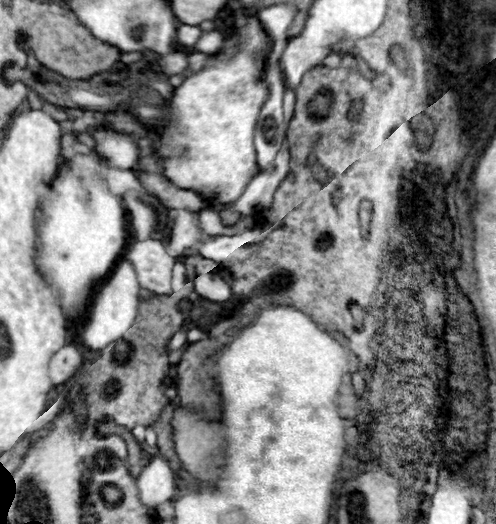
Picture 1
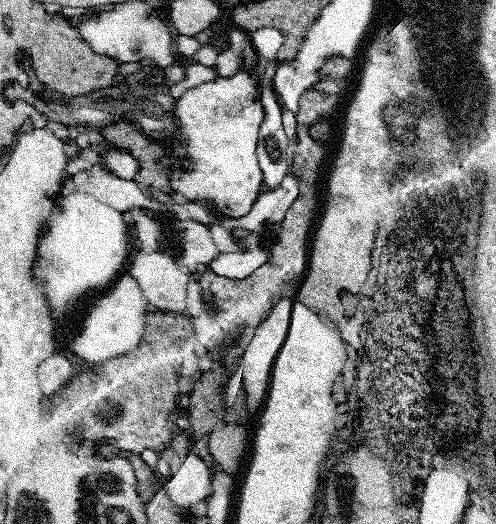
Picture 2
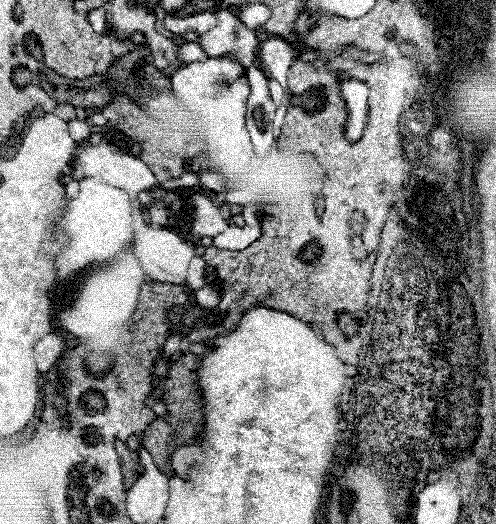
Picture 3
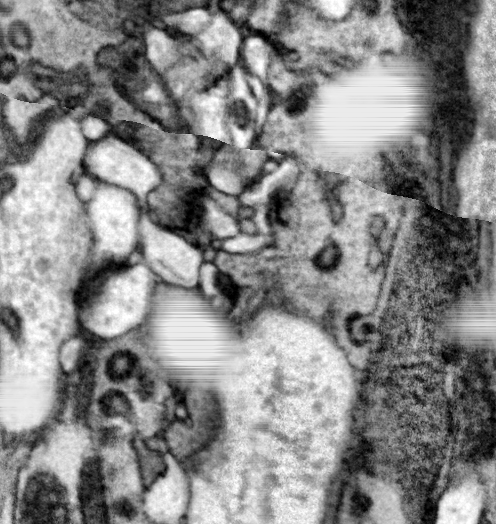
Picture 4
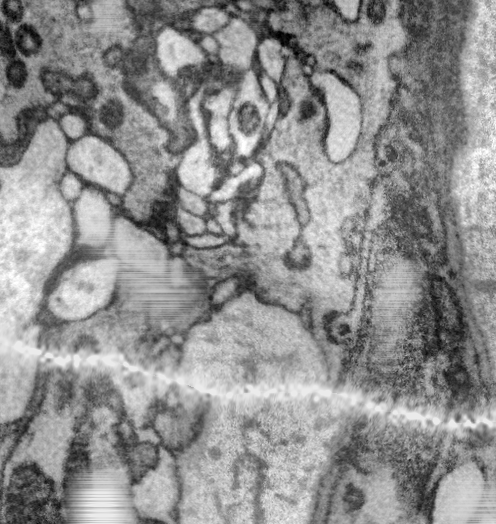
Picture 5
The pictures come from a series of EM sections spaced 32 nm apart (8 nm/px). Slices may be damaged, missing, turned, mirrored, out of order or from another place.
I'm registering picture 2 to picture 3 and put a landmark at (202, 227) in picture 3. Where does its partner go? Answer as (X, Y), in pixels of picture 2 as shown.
(194, 251)

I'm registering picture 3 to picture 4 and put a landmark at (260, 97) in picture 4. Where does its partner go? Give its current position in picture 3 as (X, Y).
(276, 100)

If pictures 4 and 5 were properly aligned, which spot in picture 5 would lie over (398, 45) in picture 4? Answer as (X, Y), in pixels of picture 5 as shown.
(401, 50)

